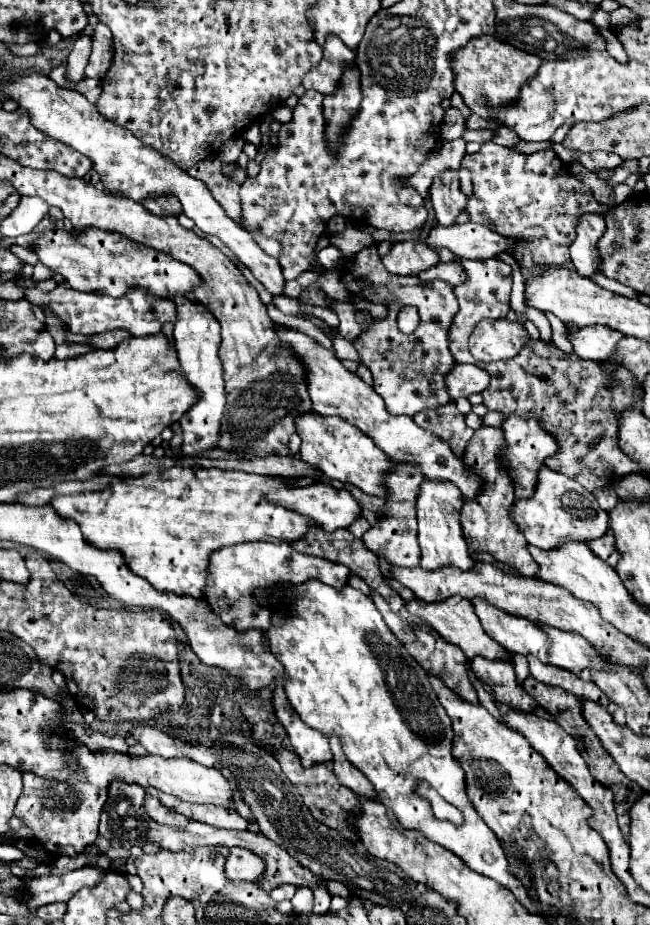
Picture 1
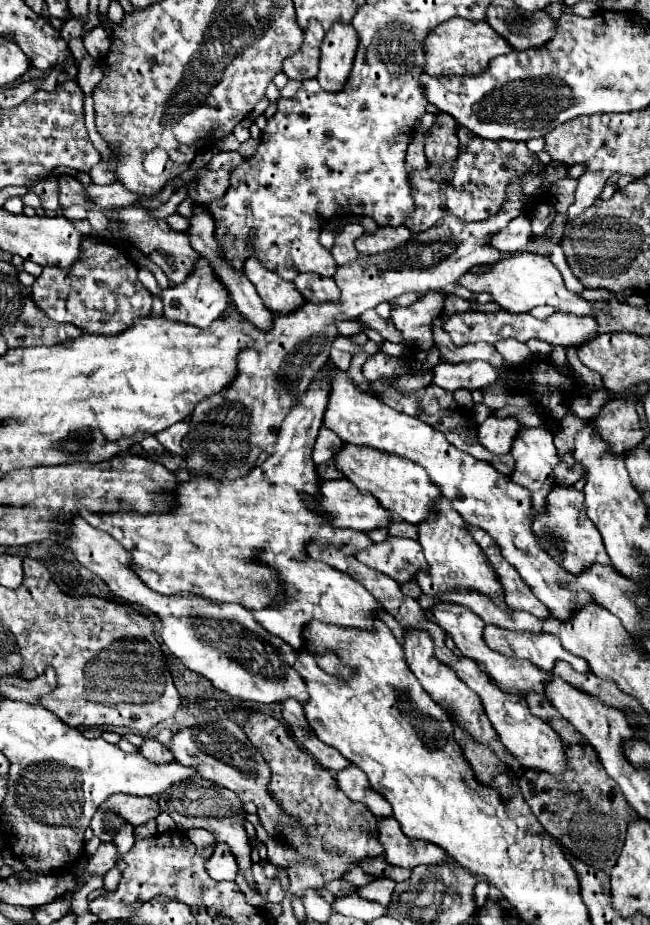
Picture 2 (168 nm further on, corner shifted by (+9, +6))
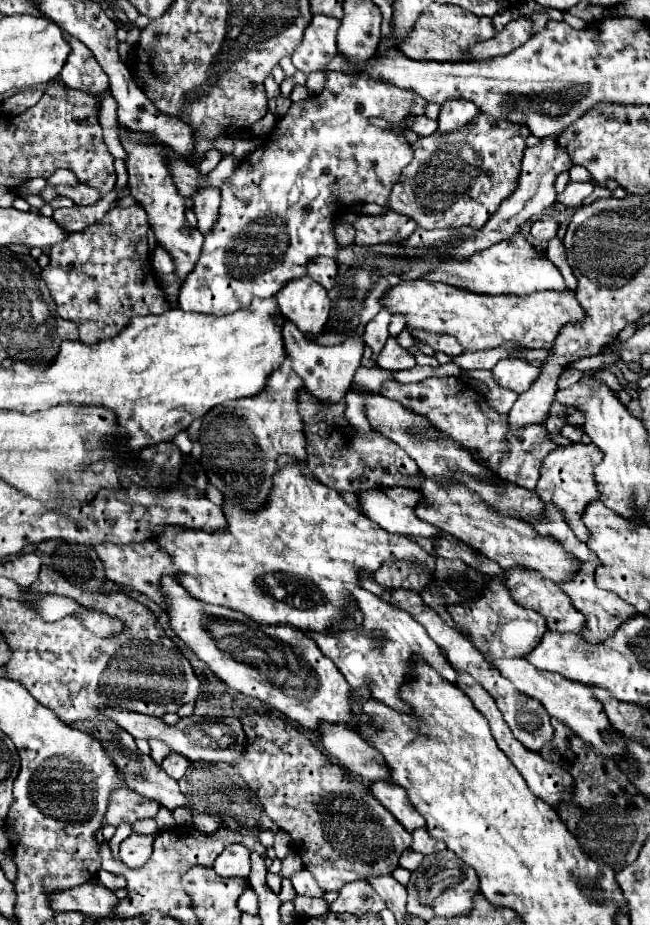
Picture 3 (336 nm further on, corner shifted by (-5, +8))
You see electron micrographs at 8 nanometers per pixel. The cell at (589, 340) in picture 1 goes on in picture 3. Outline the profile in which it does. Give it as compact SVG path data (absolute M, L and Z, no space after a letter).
M403 281L381 297L381 307L395 313L405 315L407 329L411 331L425 331L425 333L439 333L439 335L453 335L459 339L465 351L483 351L501 347L507 341L519 343L527 349L551 349L551 341L559 335L559 329L567 325L569 321L579 321L583 317L583 309L579 301L575 299L575 293L571 289L565 289L563 293L557 291L537 291L529 295L483 295L473 293L467 289L455 289L443 283L427 283L427 281Z

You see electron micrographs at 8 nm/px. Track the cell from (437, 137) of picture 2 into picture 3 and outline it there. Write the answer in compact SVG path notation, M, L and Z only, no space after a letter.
M467 99L445 101L441 105L441 113L439 113L439 119L437 119L439 131L455 131L455 129L461 129L477 113L479 113L479 109L475 109L475 105L471 105L471 101L467 101Z

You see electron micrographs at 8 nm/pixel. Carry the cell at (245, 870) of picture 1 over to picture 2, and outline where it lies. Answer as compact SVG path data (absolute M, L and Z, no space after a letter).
M217 843L211 859L207 861L209 877L215 881L235 881L237 875L237 859L229 851L227 843Z

